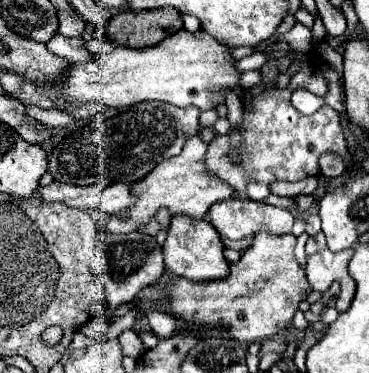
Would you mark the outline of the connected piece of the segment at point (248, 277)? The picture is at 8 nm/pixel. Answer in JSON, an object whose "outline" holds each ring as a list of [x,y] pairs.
{"outline":[[[258,233],[248,249],[242,251],[240,261],[230,265],[230,275],[220,281],[192,283],[178,279],[166,287],[166,299],[154,301],[162,311],[168,311],[184,323],[184,331],[194,327],[222,327],[232,339],[240,343],[264,341],[280,333],[292,321],[298,303],[312,291],[304,269],[294,259],[296,237],[292,233],[276,237]]]}

